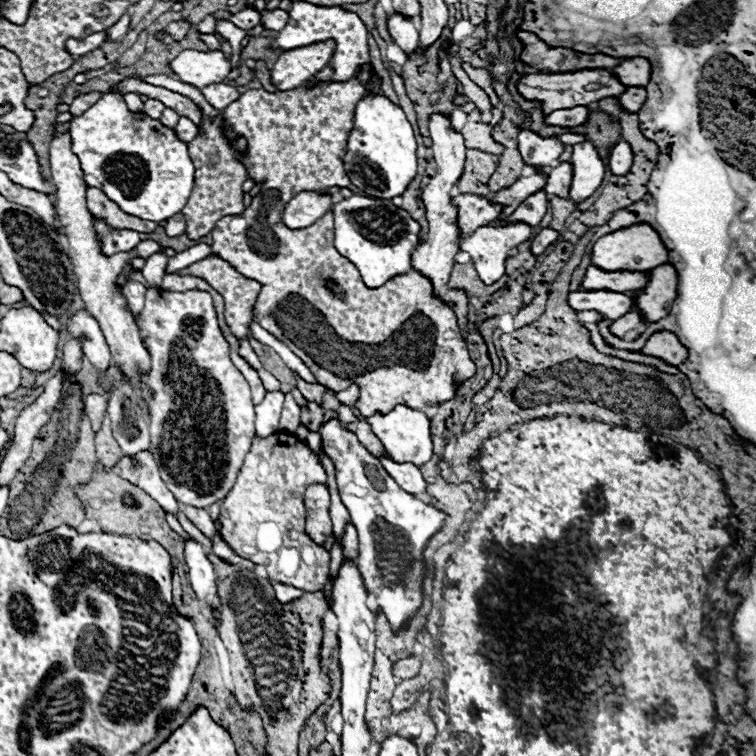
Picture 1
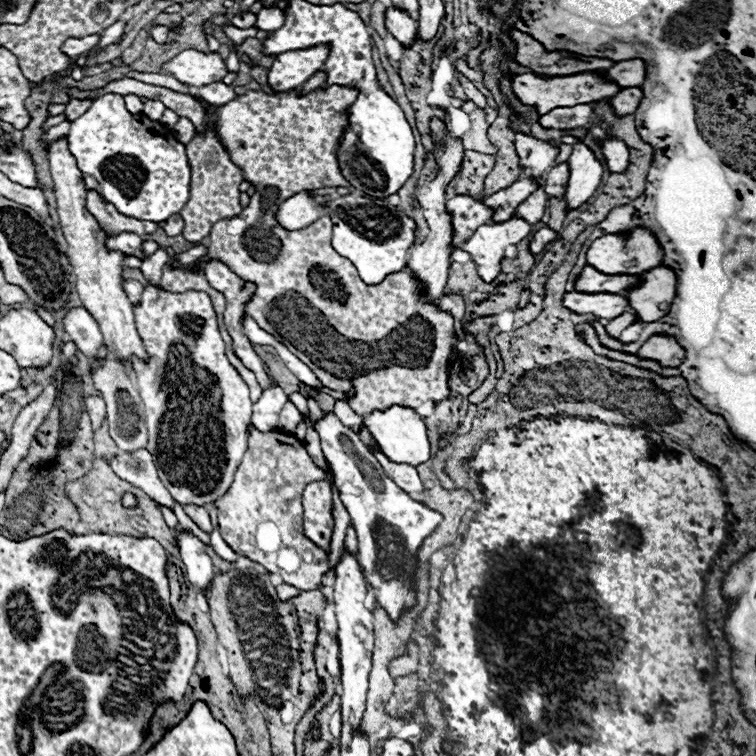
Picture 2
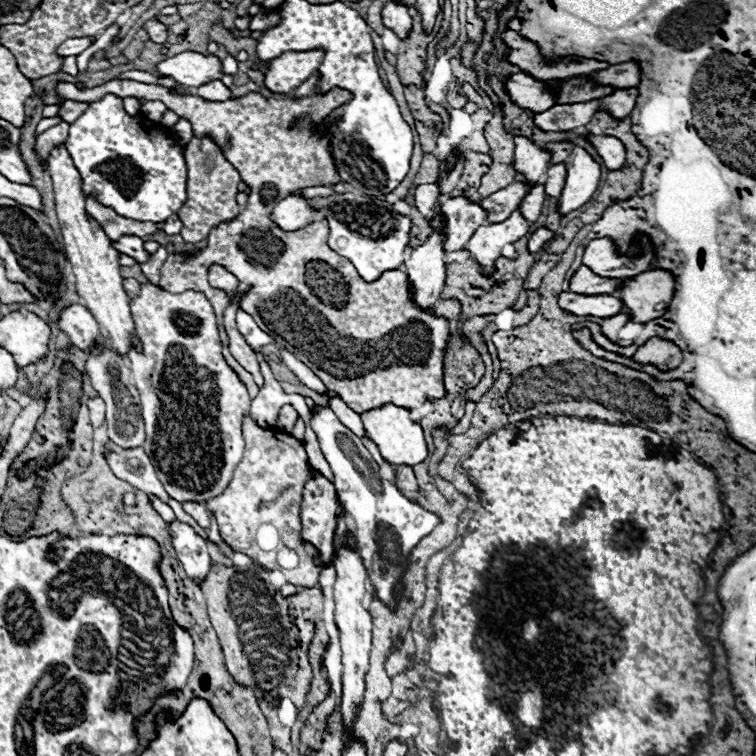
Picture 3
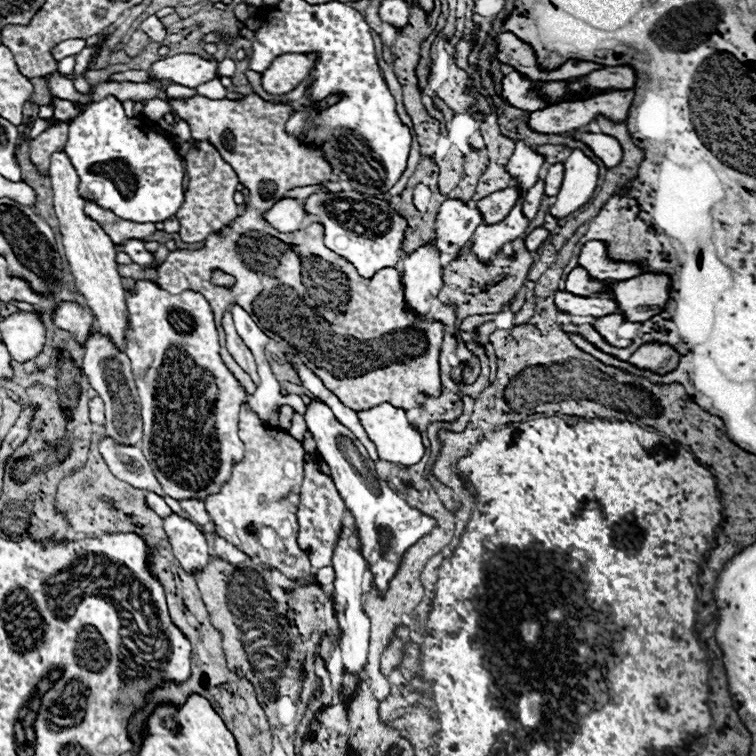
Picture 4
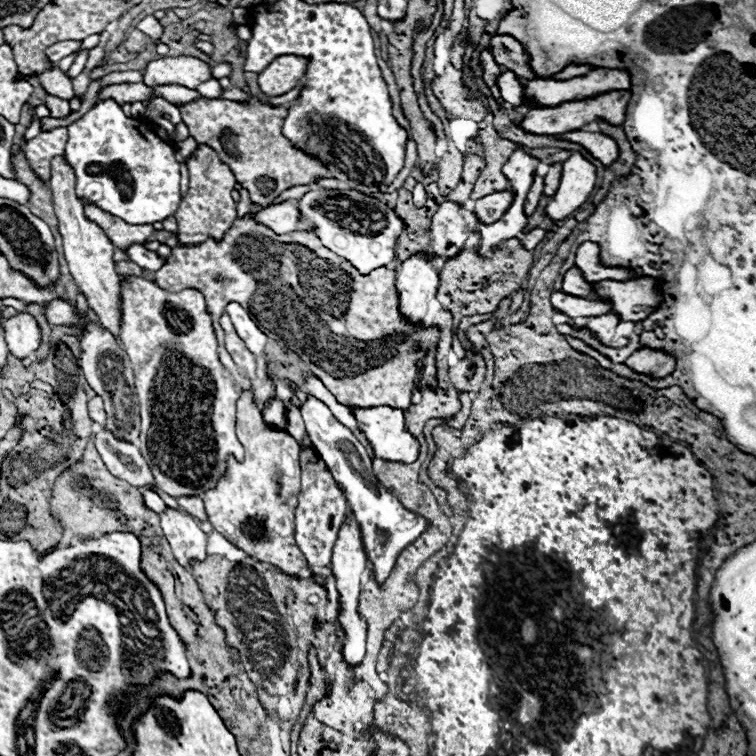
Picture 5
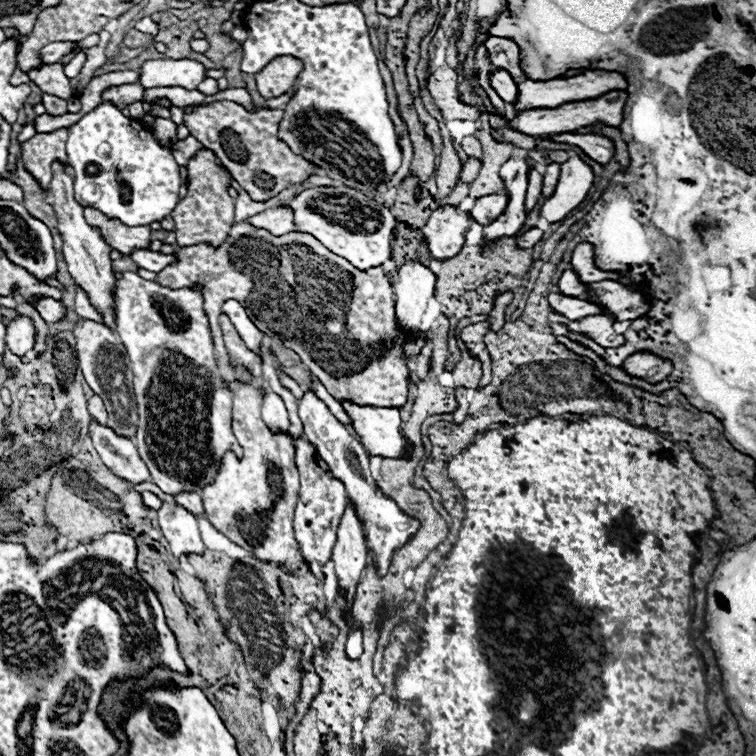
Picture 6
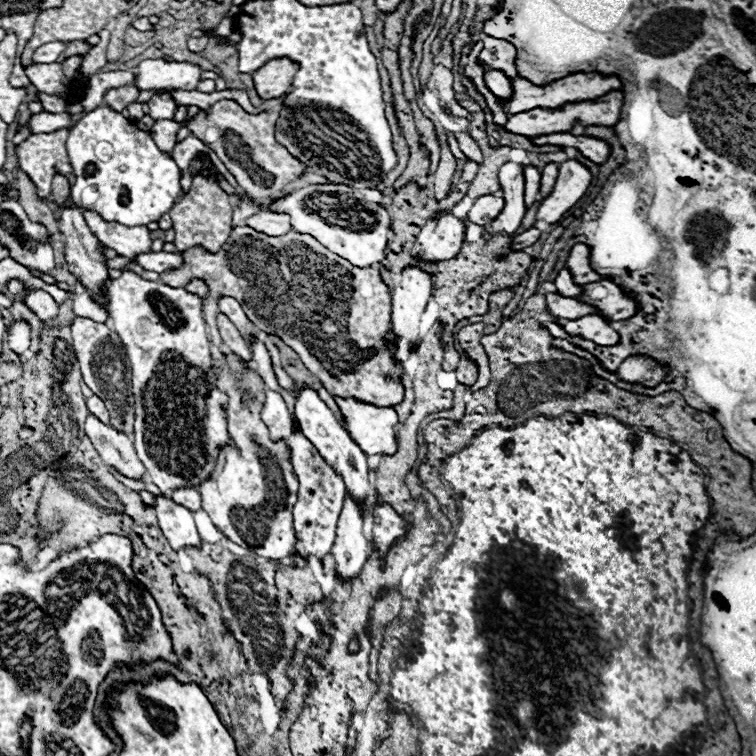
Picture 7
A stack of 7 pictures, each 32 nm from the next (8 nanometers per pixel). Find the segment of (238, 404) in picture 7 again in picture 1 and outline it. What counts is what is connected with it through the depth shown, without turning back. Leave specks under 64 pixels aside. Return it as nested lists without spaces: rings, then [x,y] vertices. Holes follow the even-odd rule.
[[[284,432],[270,434],[260,438],[258,434],[252,438],[250,452],[244,458],[244,464],[238,472],[238,478],[232,490],[220,504],[220,524],[222,538],[230,544],[230,548],[242,556],[252,560],[254,564],[262,564],[268,570],[268,576],[274,578],[276,558],[280,548],[296,548],[302,562],[296,576],[282,578],[284,584],[294,588],[316,592],[322,590],[330,572],[330,554],[320,548],[306,536],[304,530],[304,502],[302,496],[306,488],[314,482],[326,482],[326,470],[320,466],[318,458],[308,450],[304,442],[296,436],[286,436]]]

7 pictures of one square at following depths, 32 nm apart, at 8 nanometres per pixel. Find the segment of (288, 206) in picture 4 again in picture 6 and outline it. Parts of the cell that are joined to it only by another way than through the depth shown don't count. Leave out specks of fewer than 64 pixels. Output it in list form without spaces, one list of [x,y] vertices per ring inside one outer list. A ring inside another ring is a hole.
[[[270,208],[270,210],[264,210],[256,216],[250,216],[246,222],[256,226],[256,228],[264,228],[274,236],[282,236],[282,234],[288,234],[288,232],[296,230],[292,220],[294,220],[292,210],[288,210],[288,208]]]

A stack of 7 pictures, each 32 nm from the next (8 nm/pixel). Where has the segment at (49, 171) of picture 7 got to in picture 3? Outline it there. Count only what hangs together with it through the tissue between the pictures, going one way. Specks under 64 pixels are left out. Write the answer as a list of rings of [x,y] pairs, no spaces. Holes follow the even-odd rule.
[[[61,122],[51,128],[48,128],[46,132],[42,132],[38,138],[36,138],[36,144],[34,144],[34,152],[38,156],[38,160],[42,162],[48,162],[48,156],[50,152],[64,144],[66,138],[68,138],[70,124],[67,122]]]

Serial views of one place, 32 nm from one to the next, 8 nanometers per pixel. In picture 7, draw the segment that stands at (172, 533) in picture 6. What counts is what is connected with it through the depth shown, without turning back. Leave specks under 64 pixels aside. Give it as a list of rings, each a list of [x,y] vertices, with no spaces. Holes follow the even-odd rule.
[[[154,496],[154,508],[160,522],[160,530],[172,544],[172,548],[184,548],[186,544],[198,546],[198,530],[188,508],[176,504],[166,496]]]

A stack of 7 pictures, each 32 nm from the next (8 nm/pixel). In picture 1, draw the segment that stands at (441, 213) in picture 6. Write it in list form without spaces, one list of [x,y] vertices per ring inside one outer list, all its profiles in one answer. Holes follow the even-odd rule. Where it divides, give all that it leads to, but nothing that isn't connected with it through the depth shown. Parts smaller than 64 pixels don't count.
[[[458,194],[452,204],[458,208],[458,230],[462,236],[470,236],[480,224],[492,224],[500,212],[500,206],[492,206],[486,196],[476,194]]]

